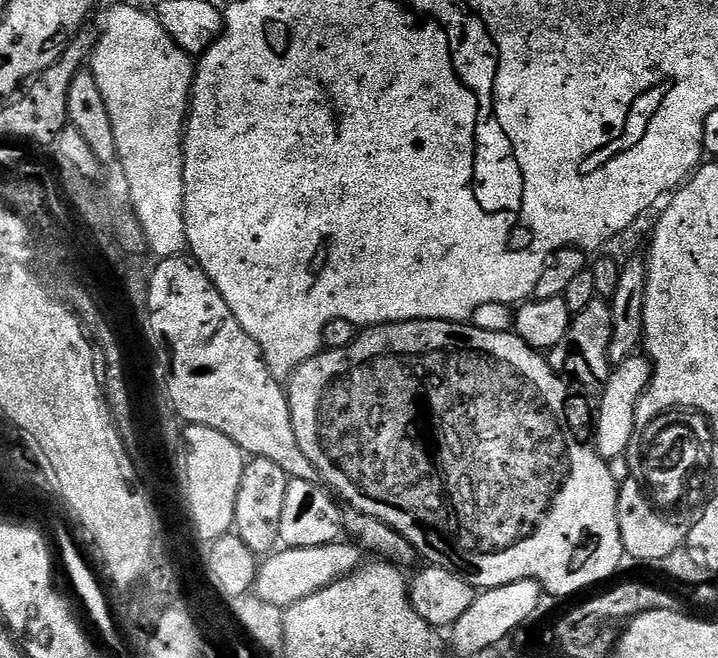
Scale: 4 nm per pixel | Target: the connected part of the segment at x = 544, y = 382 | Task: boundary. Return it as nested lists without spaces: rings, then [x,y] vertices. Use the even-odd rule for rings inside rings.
[[[404,320],[401,324],[382,324],[369,327],[367,330],[361,331],[348,347],[340,349],[329,348],[310,357],[310,359],[302,362],[292,371],[291,377],[286,384],[286,391],[290,414],[294,422],[294,434],[298,438],[298,446],[302,446],[302,454],[306,454],[306,458],[310,458],[310,462],[314,462],[319,479],[341,501],[344,499],[348,503],[347,507],[349,509],[365,512],[382,522],[386,522],[386,526],[398,530],[398,534],[402,534],[402,538],[410,541],[416,547],[417,553],[423,559],[424,556],[428,559],[425,561],[431,567],[450,570],[454,574],[461,576],[466,582],[470,582],[472,587],[477,590],[510,586],[514,582],[522,582],[523,580],[537,580],[541,589],[547,595],[549,592],[552,596],[572,596],[575,592],[582,591],[583,588],[592,588],[595,584],[600,584],[603,580],[610,579],[619,570],[620,560],[623,561],[625,559],[625,554],[622,546],[622,534],[618,526],[618,494],[620,490],[614,482],[614,478],[610,475],[608,461],[603,460],[592,445],[594,440],[593,405],[588,405],[588,400],[584,396],[572,396],[568,400],[568,387],[570,387],[569,381],[561,376],[559,372],[553,370],[548,365],[547,359],[537,349],[531,348],[526,342],[522,342],[522,338],[516,335],[515,331],[491,332],[490,330],[478,330],[471,322],[457,322],[455,320]]]

